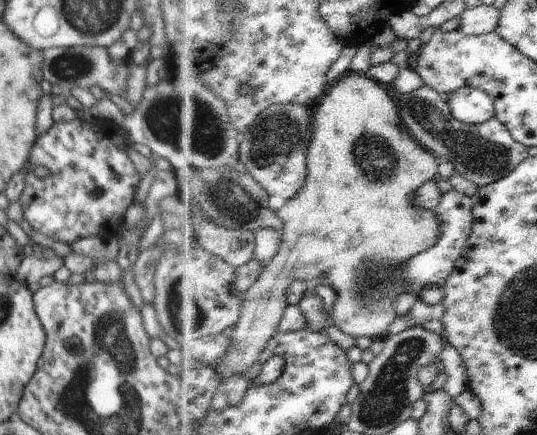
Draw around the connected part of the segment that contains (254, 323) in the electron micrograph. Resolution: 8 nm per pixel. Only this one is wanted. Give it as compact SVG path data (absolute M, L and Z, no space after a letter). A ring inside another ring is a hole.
M347 72L336 86L333 86L328 91L324 100L318 107L314 108L314 134L313 145L309 149L309 177L303 190L295 198L286 201L285 205L278 211L279 217L284 221L284 238L283 245L277 257L267 266L265 273L261 275L259 281L246 293L244 313L240 321L237 323L235 330L232 333L232 345L228 351L228 357L223 359L223 363L217 364L214 368L224 384L228 379L233 379L235 375L248 375L249 371L259 363L259 359L264 354L264 351L269 347L269 343L276 337L280 331L282 322L290 303L288 300L289 288L299 280L307 280L308 282L319 282L323 285L329 285L336 292L337 299L332 309L332 321L334 325L339 327L341 331L347 333L356 340L361 337L371 337L371 339L387 340L392 334L389 332L389 327L399 319L397 309L395 309L395 301L397 297L404 293L409 293L409 283L405 283L405 273L402 269L417 255L421 255L424 251L433 249L441 241L441 221L437 218L437 213L431 210L419 209L413 205L417 191L430 181L438 178L440 158L436 152L432 152L421 144L415 136L408 130L404 116L401 115L399 103L393 101L393 97L387 93L387 89L383 87L376 79L362 73Z

